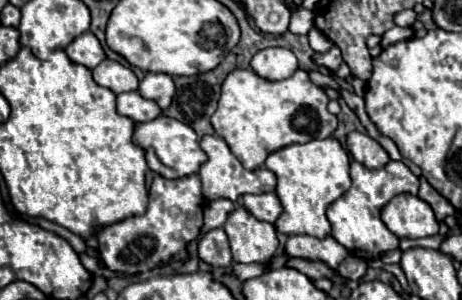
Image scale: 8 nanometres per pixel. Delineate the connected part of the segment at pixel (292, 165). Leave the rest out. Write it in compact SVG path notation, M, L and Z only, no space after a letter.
M315 139L303 145L287 145L275 153L269 153L265 167L277 175L275 193L281 201L281 215L275 221L275 229L285 235L309 233L313 237L327 237L331 223L325 217L327 207L337 201L349 187L349 155L337 139Z

